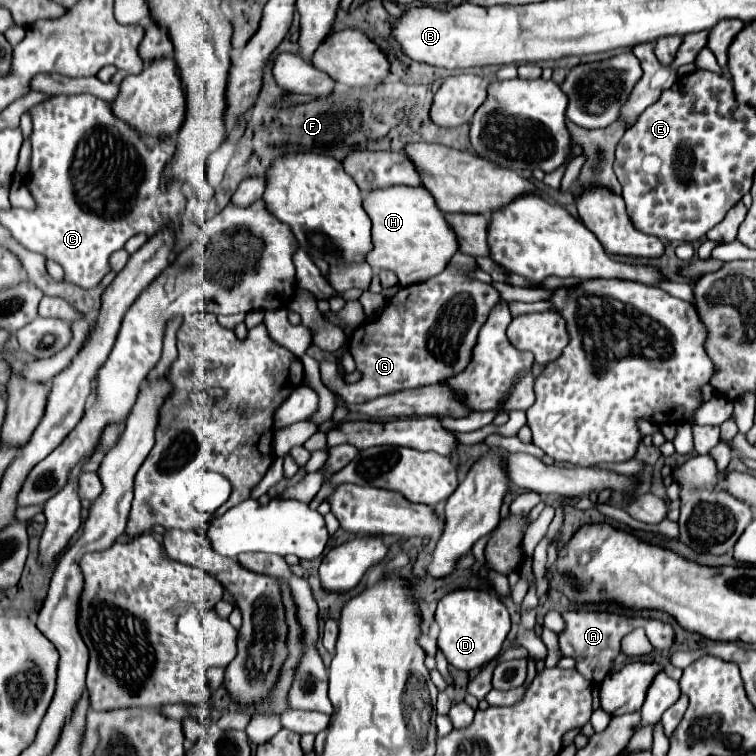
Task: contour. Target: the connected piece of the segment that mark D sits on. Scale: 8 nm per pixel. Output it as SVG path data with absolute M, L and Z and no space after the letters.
M473 588L453 590L445 594L437 604L435 620L441 630L437 646L445 654L449 664L459 670L473 670L491 662L499 654L511 628L509 612L503 600L491 596L485 590L473 590Z

